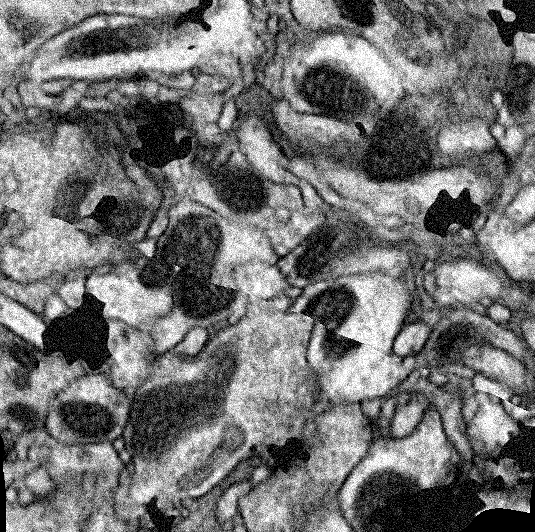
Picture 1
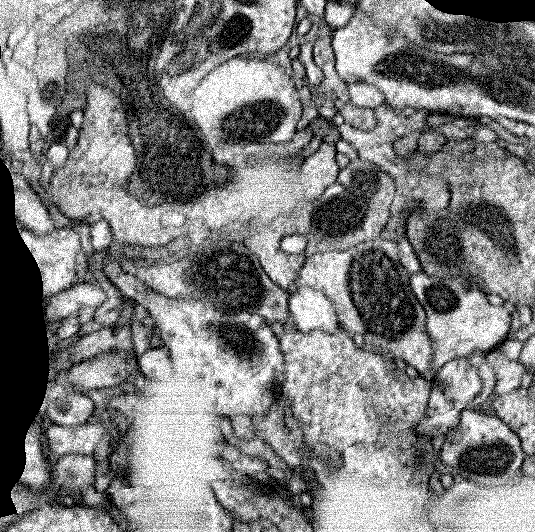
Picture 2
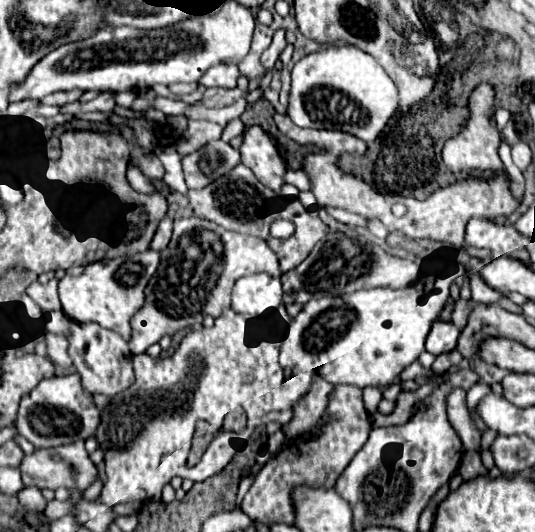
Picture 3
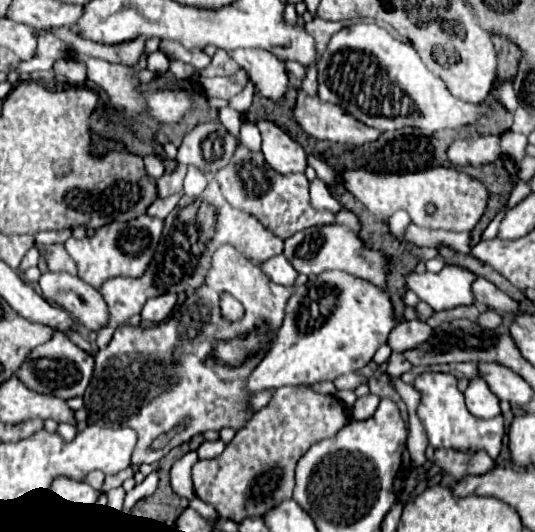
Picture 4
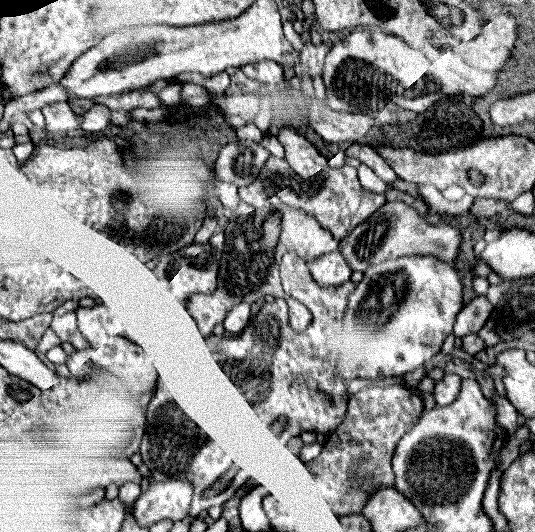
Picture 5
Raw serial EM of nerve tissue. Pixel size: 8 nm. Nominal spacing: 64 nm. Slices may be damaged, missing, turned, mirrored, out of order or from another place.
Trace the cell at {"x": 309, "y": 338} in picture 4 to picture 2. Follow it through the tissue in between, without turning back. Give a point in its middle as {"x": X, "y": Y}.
{"x": 229, "y": 363}

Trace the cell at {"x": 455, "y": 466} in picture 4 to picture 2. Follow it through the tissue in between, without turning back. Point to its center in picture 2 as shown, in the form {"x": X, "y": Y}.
{"x": 75, "y": 471}

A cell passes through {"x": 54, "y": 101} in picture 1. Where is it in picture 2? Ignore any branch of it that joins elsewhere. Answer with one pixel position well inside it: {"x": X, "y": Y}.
{"x": 483, "y": 135}

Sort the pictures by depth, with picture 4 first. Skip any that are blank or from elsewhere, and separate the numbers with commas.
4, 5, 1, 3, 2

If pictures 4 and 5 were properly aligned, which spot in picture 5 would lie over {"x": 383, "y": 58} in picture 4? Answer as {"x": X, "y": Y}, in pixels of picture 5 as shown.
{"x": 389, "y": 59}

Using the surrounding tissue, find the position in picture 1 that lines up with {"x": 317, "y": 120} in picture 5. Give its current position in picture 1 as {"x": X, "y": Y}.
{"x": 284, "y": 121}

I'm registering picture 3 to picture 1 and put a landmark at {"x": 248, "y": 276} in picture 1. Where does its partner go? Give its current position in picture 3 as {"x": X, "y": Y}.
{"x": 250, "y": 290}

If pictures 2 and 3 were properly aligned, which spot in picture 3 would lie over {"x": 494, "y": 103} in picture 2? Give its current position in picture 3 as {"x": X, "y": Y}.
{"x": 88, "y": 74}

